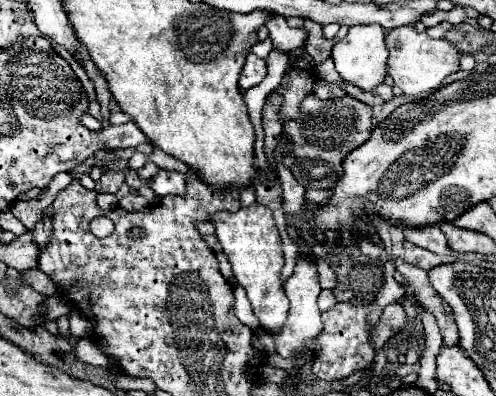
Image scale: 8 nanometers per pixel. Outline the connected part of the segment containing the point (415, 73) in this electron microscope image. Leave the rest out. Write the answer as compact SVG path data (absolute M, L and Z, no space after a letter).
M412 26L404 28L394 28L386 34L386 48L390 52L388 64L386 64L386 74L392 78L394 86L398 86L404 94L414 96L414 98L424 98L436 92L442 86L442 80L458 70L458 58L460 54L456 48L440 38L434 40L424 32L416 32Z

